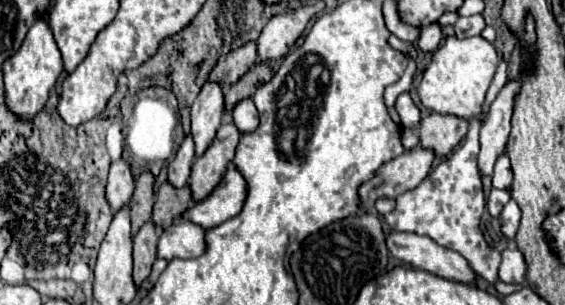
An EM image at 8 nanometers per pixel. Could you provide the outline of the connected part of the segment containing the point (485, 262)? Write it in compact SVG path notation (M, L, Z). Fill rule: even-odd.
M500 58L498 70L494 74L494 80L488 88L486 94L486 104L484 110L480 114L480 118L474 118L468 124L468 134L464 138L464 142L450 154L446 156L436 168L434 172L430 172L424 182L408 192L402 194L400 198L396 198L396 208L384 216L386 224L396 230L396 232L416 232L416 234L424 234L430 236L436 244L450 248L458 254L462 254L468 264L472 266L472 270L486 278L490 284L496 284L498 280L498 266L500 266L500 252L496 248L490 248L484 242L482 230L480 230L480 216L484 212L484 192L482 192L482 180L480 180L480 170L476 166L476 158L478 158L478 132L480 126L488 114L490 102L496 98L496 94L500 92L500 88L506 84L506 70L508 70L508 62L504 58Z

